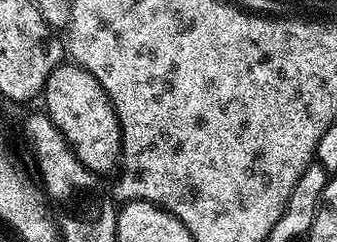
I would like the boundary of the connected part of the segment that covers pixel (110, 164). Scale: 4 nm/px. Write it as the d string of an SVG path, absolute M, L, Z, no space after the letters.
M62 62L47 78L43 93L43 111L62 132L79 162L96 174L118 167L121 158L121 127L109 95L85 68L72 62Z

